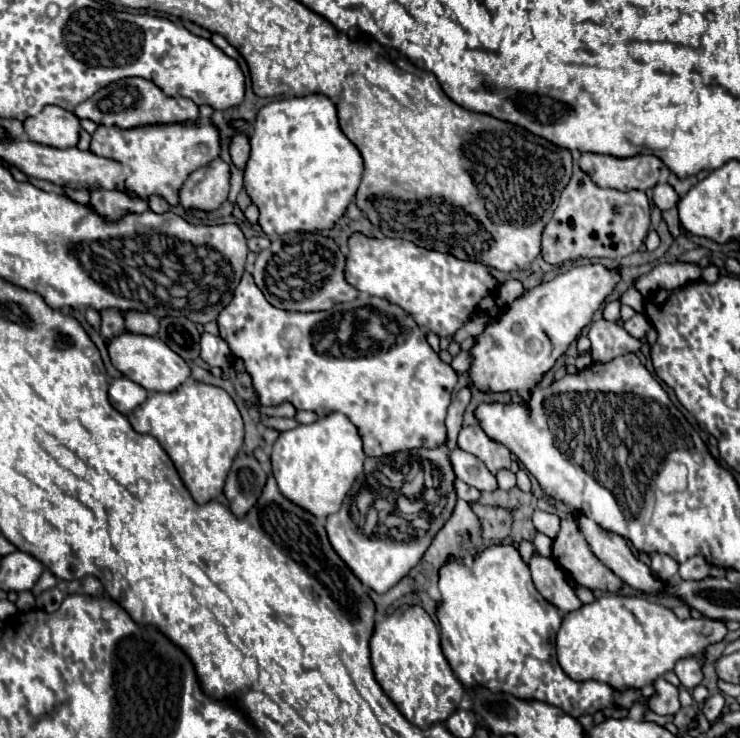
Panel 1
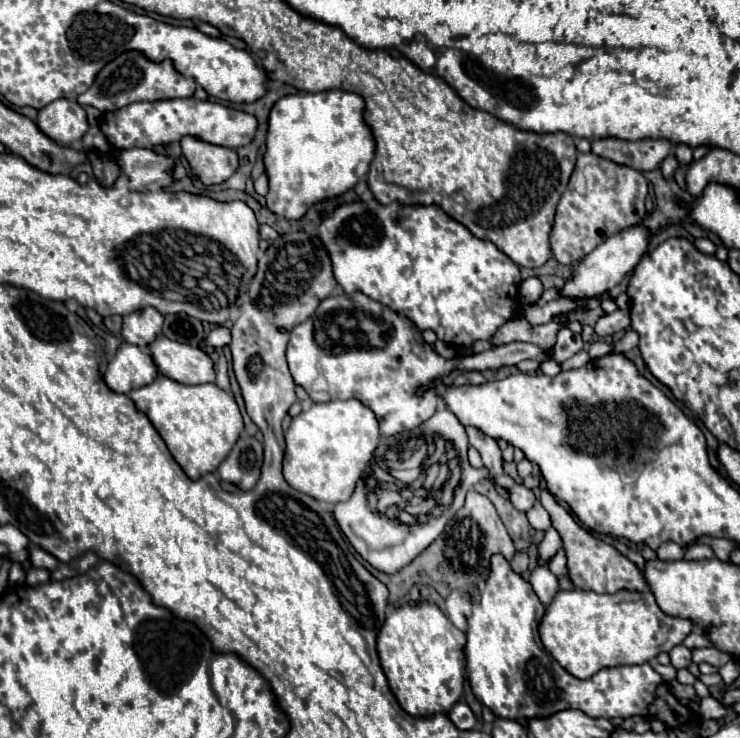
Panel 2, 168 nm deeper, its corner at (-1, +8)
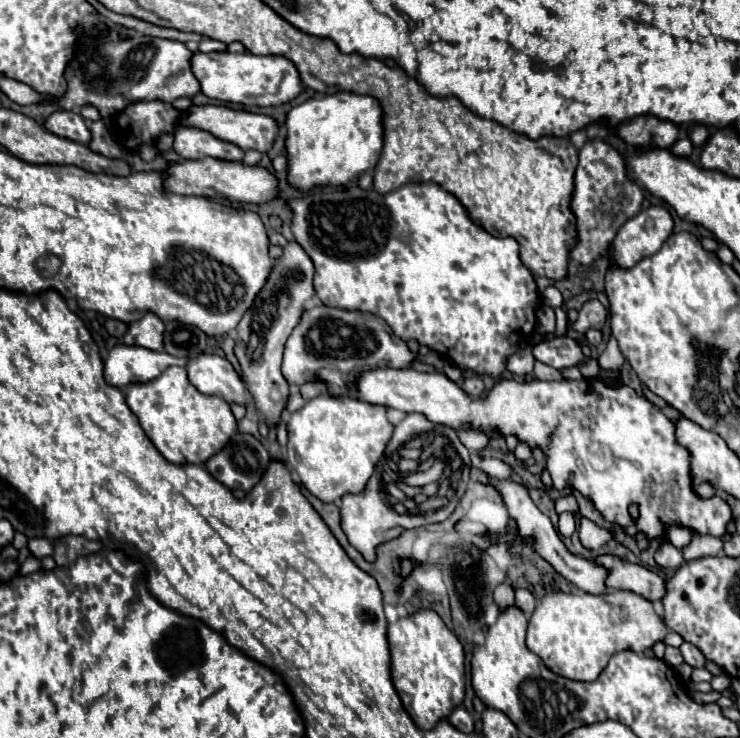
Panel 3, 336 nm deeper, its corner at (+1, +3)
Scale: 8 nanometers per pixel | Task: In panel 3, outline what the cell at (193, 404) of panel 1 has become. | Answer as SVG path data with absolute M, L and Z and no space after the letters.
M169 367L157 379L147 383L135 383L125 393L129 409L139 419L143 431L171 463L195 463L203 465L237 433L237 421L227 401L215 395L203 395L187 377L185 367Z

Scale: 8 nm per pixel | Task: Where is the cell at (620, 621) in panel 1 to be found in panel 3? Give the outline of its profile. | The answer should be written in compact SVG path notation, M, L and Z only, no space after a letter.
M551 591L541 597L533 615L529 617L525 643L529 651L539 655L543 663L547 665L547 669L551 669L553 673L567 679L575 679L575 681L595 681L599 673L605 669L611 655L615 655L617 651L629 649L635 653L643 653L645 649L653 647L653 643L663 641L665 635L667 635L667 627L663 619L653 611L653 605L631 591L615 591L607 595Z

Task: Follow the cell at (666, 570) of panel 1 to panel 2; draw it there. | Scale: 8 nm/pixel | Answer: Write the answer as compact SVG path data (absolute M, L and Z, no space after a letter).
M665 542L659 550L657 550L657 558L659 560L667 560L667 562L675 562L675 560L683 560L685 550L675 544L675 542Z

